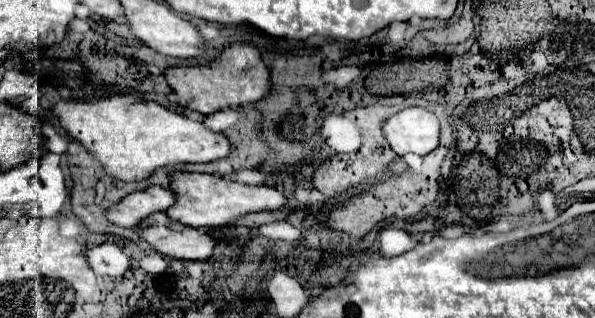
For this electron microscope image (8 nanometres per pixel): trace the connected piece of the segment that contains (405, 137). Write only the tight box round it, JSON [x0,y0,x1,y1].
[383,107,439,155]

